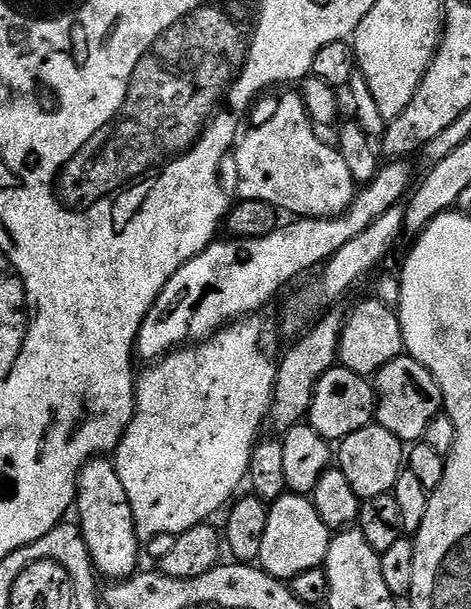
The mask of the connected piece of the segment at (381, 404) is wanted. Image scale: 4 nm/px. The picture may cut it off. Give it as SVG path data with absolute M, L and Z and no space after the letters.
M404 353L389 361L373 379L375 389L375 417L378 426L389 429L405 445L414 445L422 440L426 426L441 413L443 394L429 369Z

